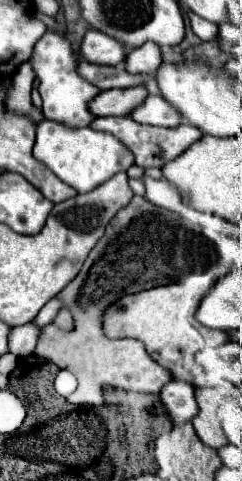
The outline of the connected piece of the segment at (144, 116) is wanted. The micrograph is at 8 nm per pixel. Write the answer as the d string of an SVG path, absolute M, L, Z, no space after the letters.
M148 94L146 100L134 108L134 112L130 112L132 120L138 120L140 124L150 124L150 126L178 126L182 120L176 114L176 110L160 96L152 96Z

